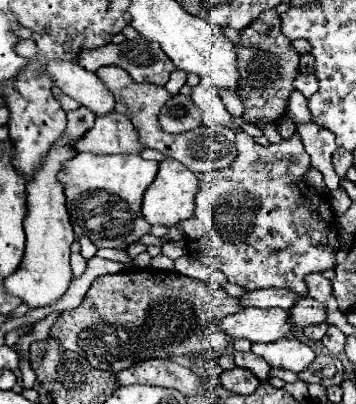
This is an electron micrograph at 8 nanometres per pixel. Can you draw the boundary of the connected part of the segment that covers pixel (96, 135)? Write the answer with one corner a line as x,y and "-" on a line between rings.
118,112
96,116
94,126
86,132
84,140
76,142
76,152
92,154
140,154
142,150
144,146
140,144
136,128

